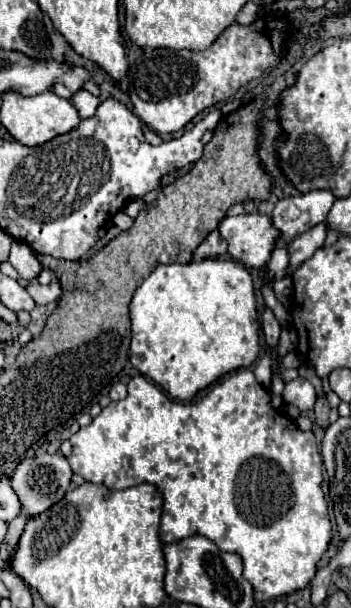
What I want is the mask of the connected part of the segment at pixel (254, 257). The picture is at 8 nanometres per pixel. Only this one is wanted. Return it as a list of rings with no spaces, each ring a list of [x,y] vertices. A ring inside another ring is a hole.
[[[262,212],[226,216],[218,230],[228,242],[228,254],[250,268],[262,268],[280,238],[272,216]]]

